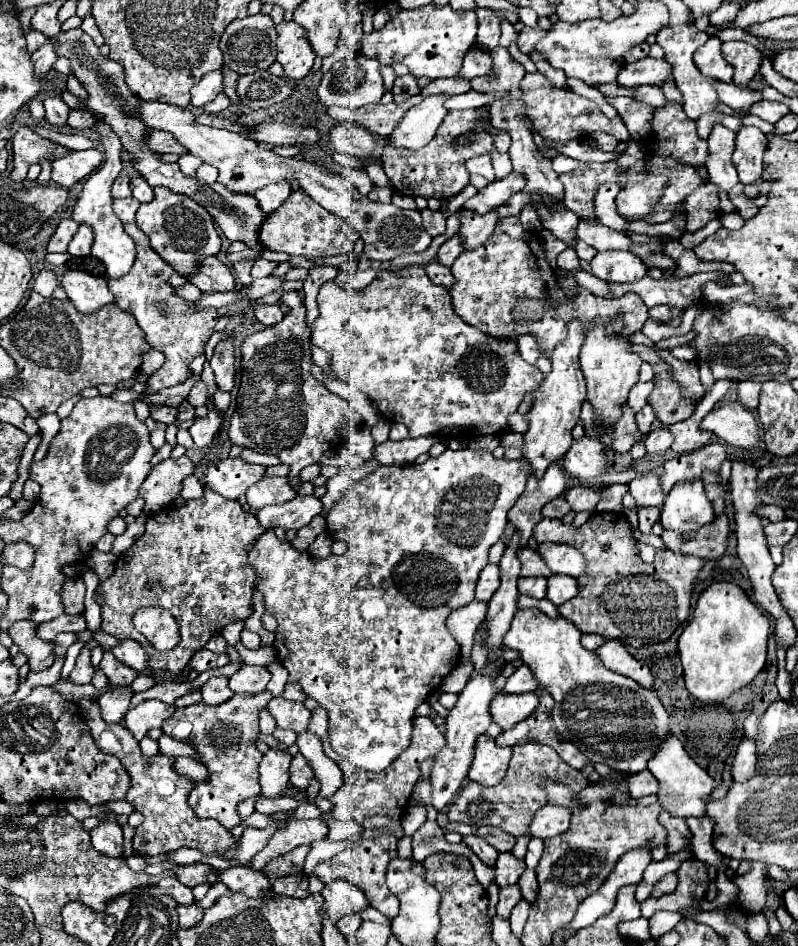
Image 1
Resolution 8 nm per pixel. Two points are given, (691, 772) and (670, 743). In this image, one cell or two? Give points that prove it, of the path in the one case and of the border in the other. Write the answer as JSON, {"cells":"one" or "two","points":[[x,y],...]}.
{"cells":"one","points":[[677,759]]}

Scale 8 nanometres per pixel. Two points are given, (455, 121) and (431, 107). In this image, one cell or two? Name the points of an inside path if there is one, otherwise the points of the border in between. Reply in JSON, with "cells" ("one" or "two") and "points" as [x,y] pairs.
{"cells":"two","points":[[388,145],[399,149],[421,150],[434,139],[440,124],[442,124],[446,117],[447,111]]}

